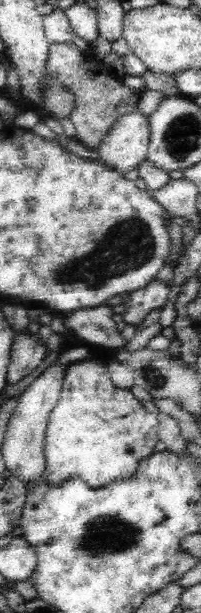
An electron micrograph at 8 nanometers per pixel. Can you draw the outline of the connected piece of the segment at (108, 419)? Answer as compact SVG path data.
M97 358L71 363L65 370L63 380L59 402L52 409L46 426L43 482L59 485L64 480L80 478L91 488L99 488L111 481L127 480L128 477L135 476L139 461L151 456L155 452L155 444L160 440L157 415L145 410L129 389L121 390L118 386L113 386L105 364Z

